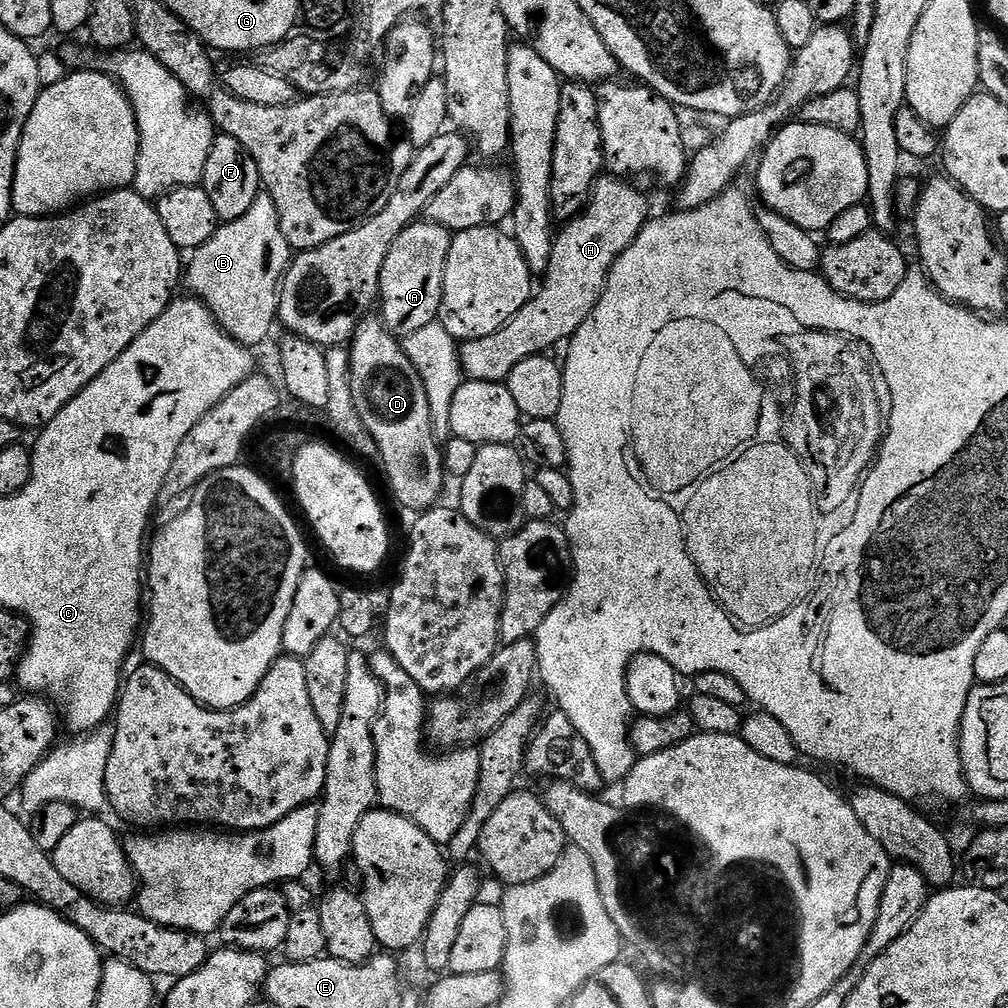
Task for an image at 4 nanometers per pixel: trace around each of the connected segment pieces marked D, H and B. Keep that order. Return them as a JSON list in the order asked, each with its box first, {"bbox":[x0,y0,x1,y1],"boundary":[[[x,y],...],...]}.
[{"bbox":[348,318,446,514],"boundary":[[[365,318],[356,328],[356,334],[350,341],[348,353],[348,381],[352,387],[354,406],[362,422],[365,433],[376,443],[380,451],[380,460],[384,463],[384,472],[388,475],[388,484],[396,495],[396,500],[404,508],[413,508],[413,513],[420,514],[433,507],[444,488],[446,473],[444,471],[444,454],[441,445],[436,444],[432,433],[434,421],[430,410],[430,398],[418,370],[404,352],[401,341],[393,336],[384,326],[383,319]]]},{"bbox":[459,178,650,382],"boundary":[[[604,178],[592,189],[592,196],[588,199],[588,206],[581,215],[567,221],[564,228],[555,233],[552,253],[550,254],[550,266],[543,274],[544,285],[535,289],[534,295],[525,308],[518,313],[513,320],[509,320],[494,334],[486,334],[486,338],[474,338],[465,340],[459,345],[460,367],[463,375],[469,380],[485,380],[486,382],[507,381],[511,371],[516,370],[518,362],[525,362],[531,356],[547,353],[555,344],[563,345],[571,341],[573,334],[590,318],[594,306],[604,293],[604,287],[608,281],[610,270],[614,262],[638,238],[638,234],[644,229],[650,219],[648,213],[648,200],[635,188],[635,183],[624,178]]]},{"bbox":[186,194,293,346],"boundary":[[[261,194],[250,206],[246,214],[237,220],[221,223],[220,229],[200,248],[191,253],[192,261],[186,264],[186,288],[195,299],[200,300],[214,314],[216,321],[228,336],[232,336],[245,346],[257,346],[272,332],[272,323],[278,320],[280,306],[280,286],[284,273],[293,259],[293,249],[289,248],[286,238],[282,238],[282,230],[278,222],[278,210],[272,197]]]}]

